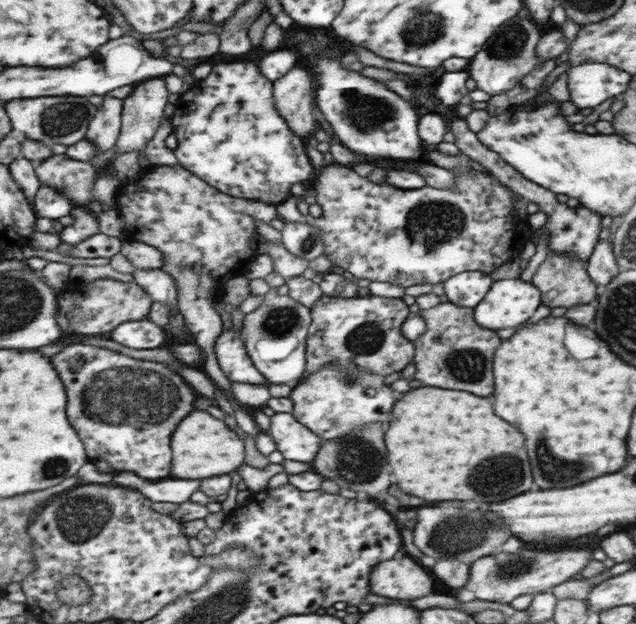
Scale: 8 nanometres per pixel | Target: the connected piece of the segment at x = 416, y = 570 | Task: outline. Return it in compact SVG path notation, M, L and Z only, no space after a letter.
M385 560L378 563L369 576L371 593L397 600L413 600L431 594L431 576L413 560Z

